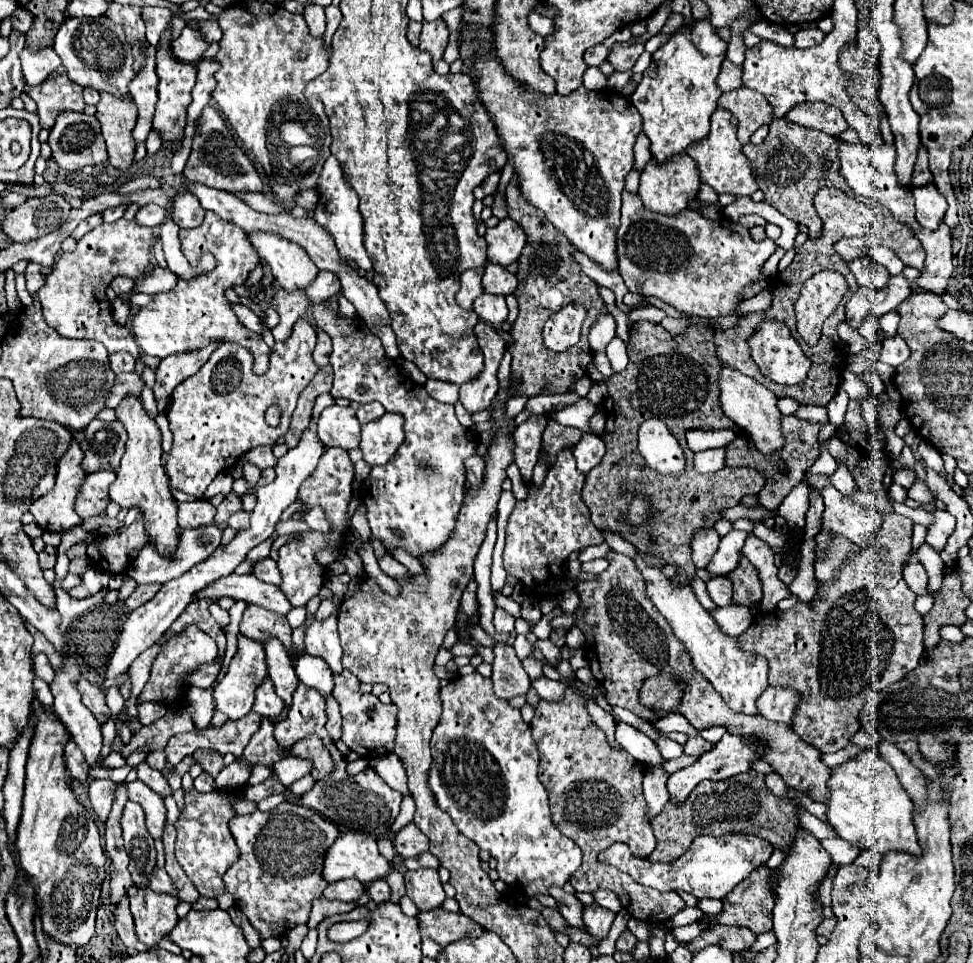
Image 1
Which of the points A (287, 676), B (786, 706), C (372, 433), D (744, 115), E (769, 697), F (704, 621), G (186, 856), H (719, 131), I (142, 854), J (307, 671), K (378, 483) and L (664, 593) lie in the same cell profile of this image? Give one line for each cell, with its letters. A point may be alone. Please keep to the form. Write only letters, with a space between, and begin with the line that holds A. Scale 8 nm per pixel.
A
B E
C
D
F L
G
H
I
J
K

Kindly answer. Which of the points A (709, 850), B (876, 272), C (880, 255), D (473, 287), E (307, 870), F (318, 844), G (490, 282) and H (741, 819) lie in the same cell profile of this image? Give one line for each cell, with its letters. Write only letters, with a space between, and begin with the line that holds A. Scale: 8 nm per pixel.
A
B
C
D
E F
G
H

